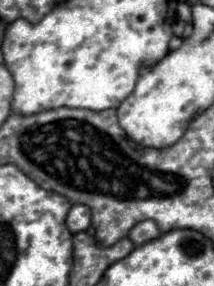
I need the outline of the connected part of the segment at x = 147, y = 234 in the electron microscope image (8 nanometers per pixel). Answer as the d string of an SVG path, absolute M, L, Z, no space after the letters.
M142 220L140 224L134 224L132 232L128 234L128 238L134 242L134 246L140 246L140 244L144 244L148 240L158 238L158 236L160 236L160 230L152 220Z

